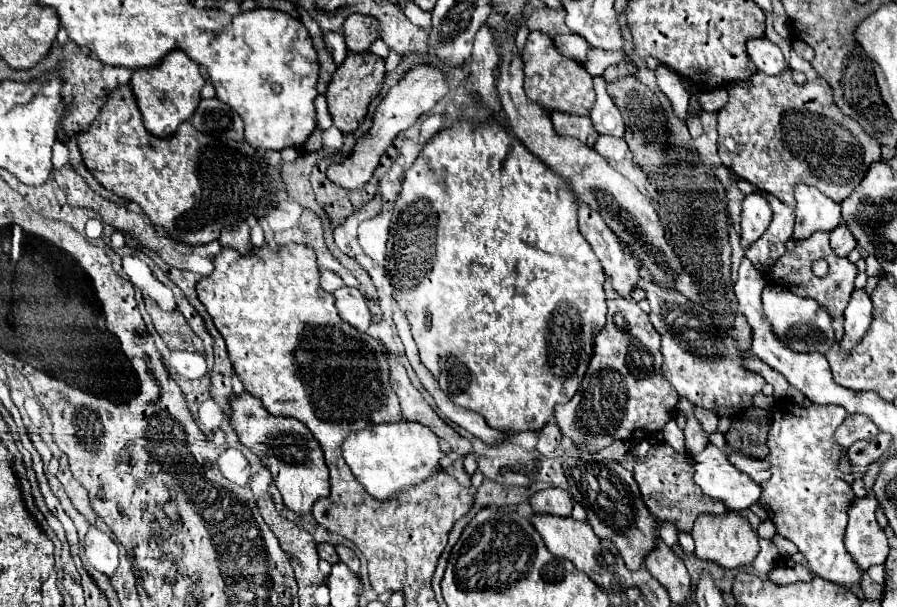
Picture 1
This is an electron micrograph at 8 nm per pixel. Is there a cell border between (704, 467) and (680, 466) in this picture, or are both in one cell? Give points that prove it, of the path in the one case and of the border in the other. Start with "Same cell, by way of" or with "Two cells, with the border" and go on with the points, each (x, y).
Two cells, with the border (692, 457), (694, 468), (693, 480), (695, 484), (707, 496), (722, 500), (728, 511)

